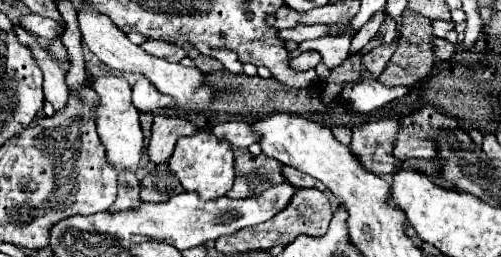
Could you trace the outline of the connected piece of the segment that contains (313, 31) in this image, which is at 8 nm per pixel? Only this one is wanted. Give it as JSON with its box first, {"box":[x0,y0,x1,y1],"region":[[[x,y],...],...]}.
{"box":[277,26,327,42],"region":[[[299,26],[299,28],[289,28],[289,30],[279,30],[277,36],[281,36],[281,40],[293,40],[293,42],[303,42],[303,40],[313,40],[313,38],[321,38],[327,34],[327,26]]]}

